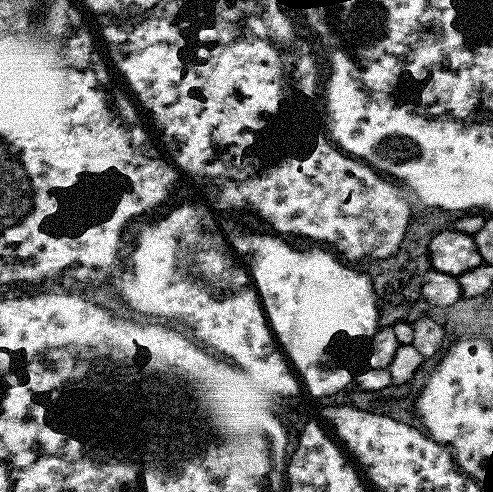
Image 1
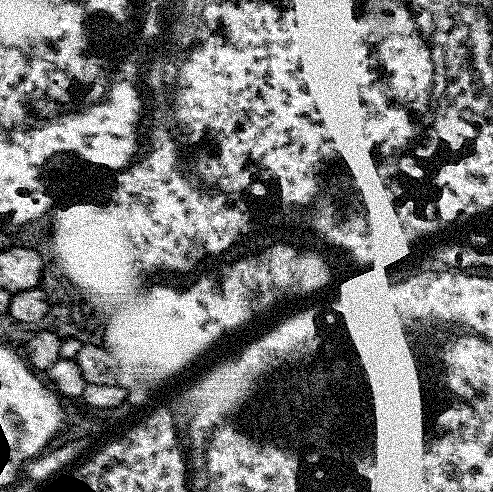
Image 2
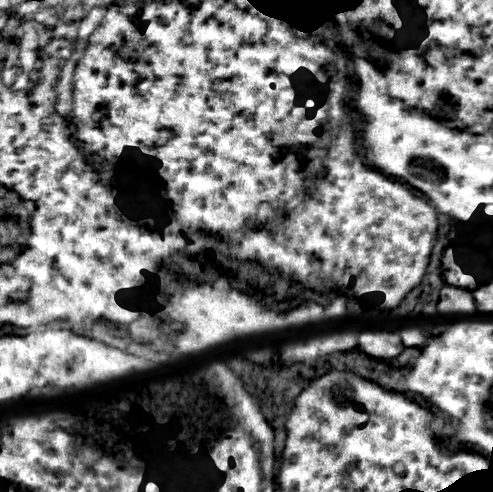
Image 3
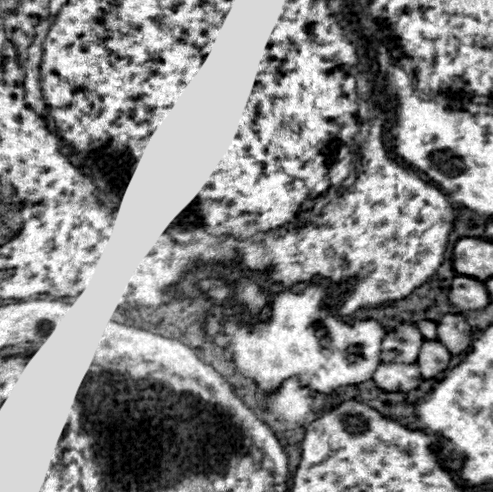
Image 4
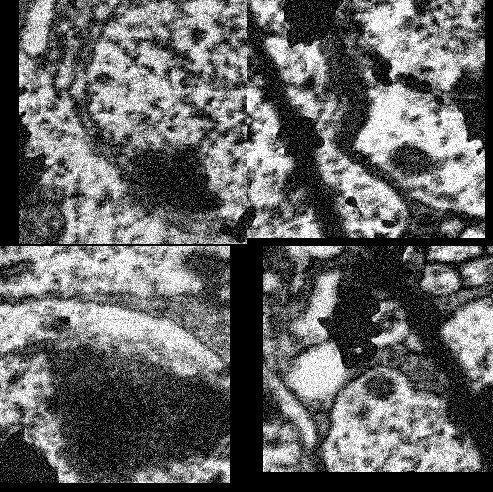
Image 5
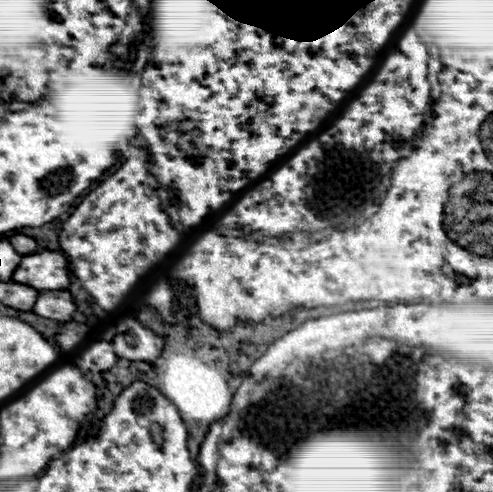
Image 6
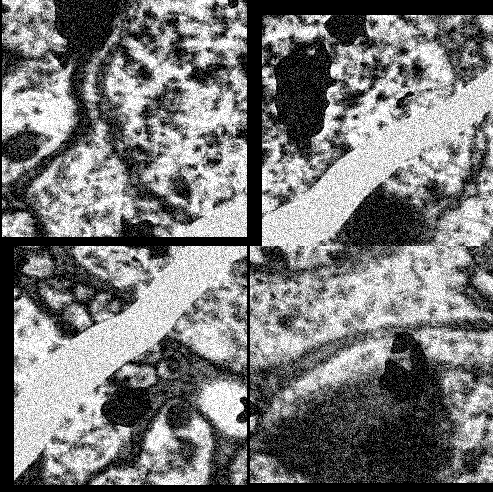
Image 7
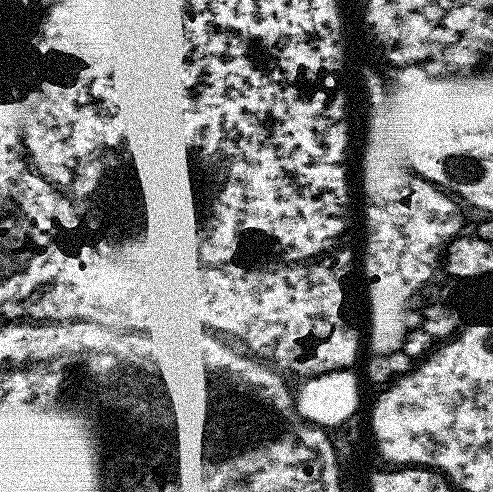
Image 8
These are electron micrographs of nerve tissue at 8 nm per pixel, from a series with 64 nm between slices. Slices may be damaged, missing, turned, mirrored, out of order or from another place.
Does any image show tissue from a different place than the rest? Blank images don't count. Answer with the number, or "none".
none

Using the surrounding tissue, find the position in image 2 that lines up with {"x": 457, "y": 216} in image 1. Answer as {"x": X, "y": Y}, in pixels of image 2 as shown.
{"x": 11, "y": 230}

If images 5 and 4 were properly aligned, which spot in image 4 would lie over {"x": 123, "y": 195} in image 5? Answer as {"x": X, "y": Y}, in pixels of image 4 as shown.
{"x": 77, "y": 197}

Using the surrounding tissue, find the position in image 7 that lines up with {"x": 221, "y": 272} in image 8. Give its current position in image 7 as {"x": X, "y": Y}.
{"x": 329, "y": 286}

